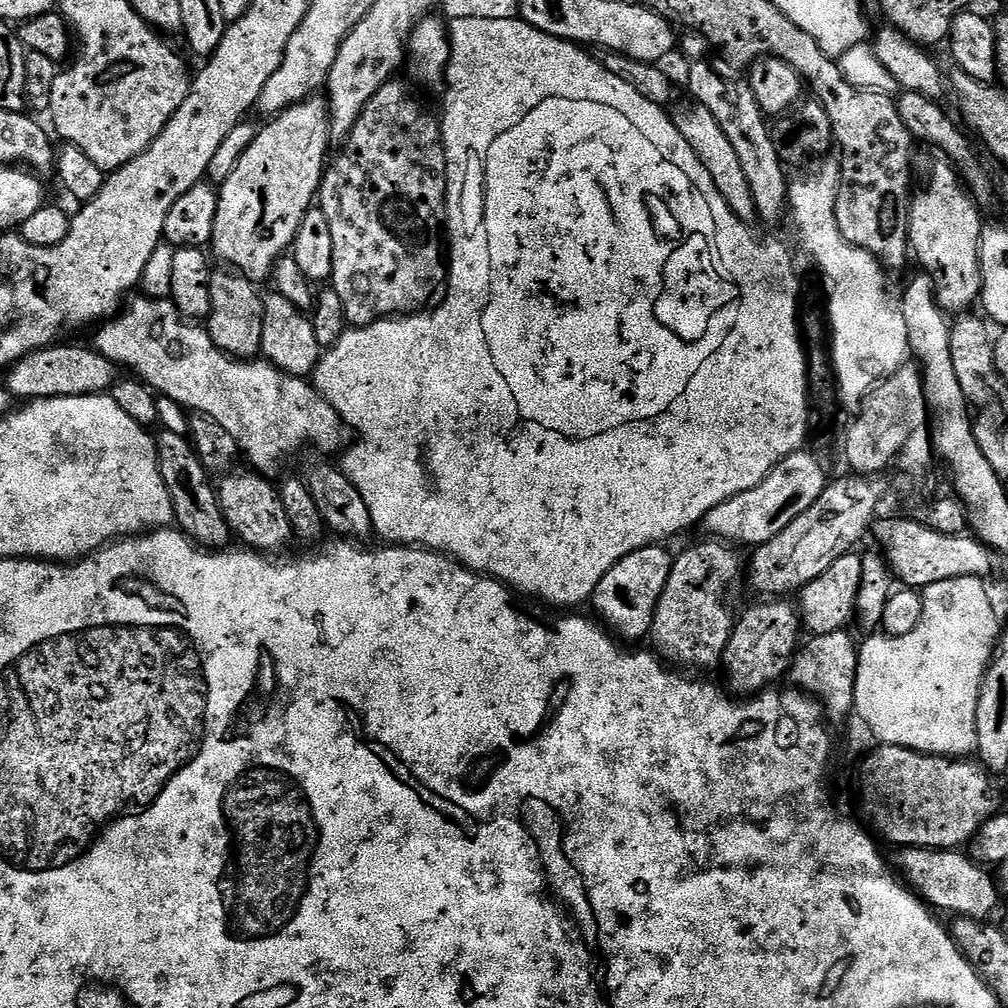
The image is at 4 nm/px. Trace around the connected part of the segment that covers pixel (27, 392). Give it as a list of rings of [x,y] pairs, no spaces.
[[[65,342],[51,348],[39,348],[7,369],[6,387],[13,397],[31,402],[59,396],[99,395],[111,389],[117,379],[117,367],[94,348],[71,348]]]

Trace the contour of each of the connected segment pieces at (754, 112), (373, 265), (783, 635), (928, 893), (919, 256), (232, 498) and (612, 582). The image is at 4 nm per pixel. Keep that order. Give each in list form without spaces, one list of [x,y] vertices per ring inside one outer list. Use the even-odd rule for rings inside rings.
[[[696,64],[689,70],[688,88],[692,91],[691,99],[706,106],[706,110],[714,114],[718,126],[722,126],[722,134],[726,134],[730,146],[736,151],[746,174],[746,182],[750,182],[750,194],[754,194],[757,217],[761,221],[780,220],[783,216],[785,219],[789,211],[790,176],[784,173],[785,161],[774,148],[772,129],[763,110],[758,106],[758,98],[754,98],[754,90],[746,82],[735,84],[732,80],[724,80],[718,69],[707,68],[704,64]]]
[[[393,78],[380,87],[378,94],[374,94],[374,98],[370,98],[370,102],[366,102],[366,110],[362,110],[358,122],[354,122],[354,130],[337,152],[340,153],[337,154],[336,161],[334,161],[334,156],[331,163],[327,165],[324,179],[320,182],[318,207],[322,210],[322,214],[326,214],[326,219],[330,222],[330,235],[334,241],[334,270],[330,287],[337,292],[342,300],[347,323],[352,326],[372,324],[376,320],[382,320],[389,316],[411,314],[427,309],[433,303],[432,295],[436,291],[439,293],[445,287],[448,279],[446,244],[442,239],[442,229],[448,219],[448,171],[446,170],[441,121],[437,117],[435,120],[424,109],[422,101],[412,97],[410,85],[403,84],[400,78]]]
[[[764,598],[759,601],[761,604],[752,604],[737,615],[722,661],[722,668],[728,671],[727,687],[737,697],[751,698],[779,685],[776,683],[789,675],[792,660],[802,644],[800,613],[797,605],[790,601],[788,598]]]
[[[900,848],[897,853],[896,860],[894,856],[894,867],[897,873],[904,883],[933,909],[941,913],[953,912],[951,915],[956,918],[968,916],[971,920],[987,921],[991,917],[988,915],[999,906],[1000,892],[996,889],[997,877],[993,873],[992,877],[988,873],[991,871],[985,865],[975,862],[967,851],[951,848]]]
[[[948,162],[936,164],[928,172],[928,181],[924,184],[924,192],[917,191],[911,197],[908,210],[908,242],[911,255],[920,263],[919,267],[928,273],[928,277],[936,287],[936,300],[945,313],[964,314],[969,311],[971,304],[975,305],[980,299],[982,274],[978,262],[978,238],[982,227],[977,201],[966,191],[961,177],[955,167]]]
[[[233,470],[219,477],[216,484],[216,497],[220,503],[222,514],[226,518],[228,527],[232,529],[237,537],[241,536],[245,540],[249,549],[255,550],[261,554],[280,554],[288,544],[288,539],[293,539],[294,533],[290,526],[290,518],[286,514],[286,506],[282,506],[282,498],[277,485],[269,477],[255,471],[240,472]]]
[[[652,544],[649,548],[639,548],[626,554],[626,558],[618,561],[592,592],[590,608],[597,612],[595,615],[613,633],[619,634],[625,641],[640,640],[643,636],[645,639],[651,633],[654,610],[658,606],[658,598],[662,598],[666,578],[670,578],[674,559],[673,553],[668,553],[666,549]]]

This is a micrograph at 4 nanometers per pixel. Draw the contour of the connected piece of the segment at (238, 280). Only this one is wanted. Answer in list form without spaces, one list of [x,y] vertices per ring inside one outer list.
[[[224,266],[217,267],[210,278],[210,314],[206,327],[213,342],[228,356],[254,360],[261,355],[264,296],[256,288],[259,287],[248,277]]]

